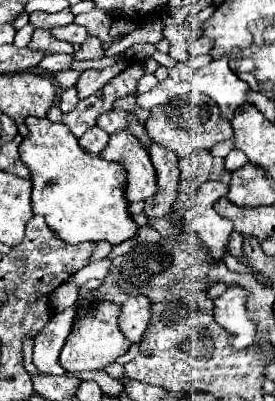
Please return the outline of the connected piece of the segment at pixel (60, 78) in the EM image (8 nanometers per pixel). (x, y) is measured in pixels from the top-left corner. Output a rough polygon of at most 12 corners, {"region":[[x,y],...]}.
{"region":[[66,69],[52,77],[60,89],[76,85],[80,71]]}

